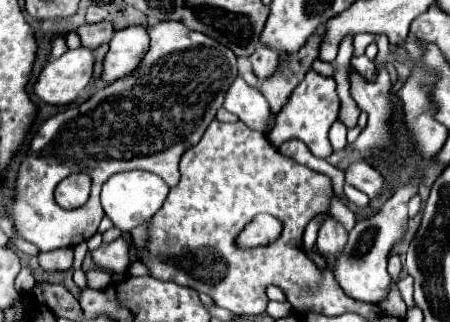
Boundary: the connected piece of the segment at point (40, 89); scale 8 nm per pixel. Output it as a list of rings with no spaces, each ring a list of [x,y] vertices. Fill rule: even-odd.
[[[90,49],[66,51],[60,59],[50,61],[38,75],[32,91],[50,105],[68,105],[90,83],[94,53]]]

